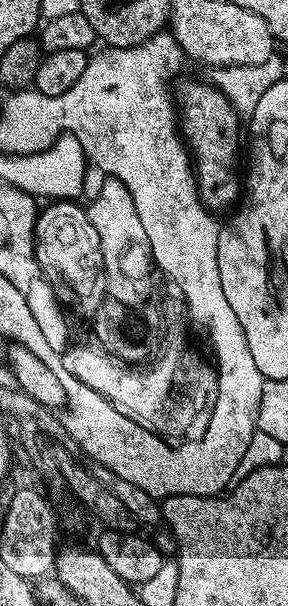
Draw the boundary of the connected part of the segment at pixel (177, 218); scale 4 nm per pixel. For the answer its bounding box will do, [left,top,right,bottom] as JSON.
[62,178,261,496]

